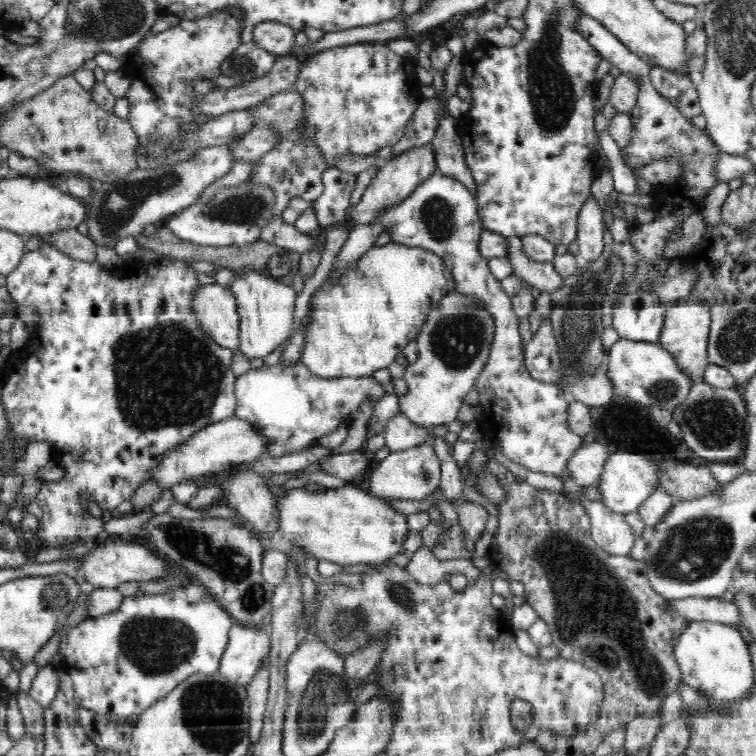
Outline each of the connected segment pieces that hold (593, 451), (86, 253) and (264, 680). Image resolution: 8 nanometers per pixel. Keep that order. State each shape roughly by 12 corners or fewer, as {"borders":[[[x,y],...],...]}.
{"borders":[[[604,444],[583,445],[570,458],[570,476],[596,487],[612,453]],[[77,229],[40,238],[71,258],[93,260],[95,243]],[[271,655],[247,687],[250,745],[260,740],[269,699]]]}

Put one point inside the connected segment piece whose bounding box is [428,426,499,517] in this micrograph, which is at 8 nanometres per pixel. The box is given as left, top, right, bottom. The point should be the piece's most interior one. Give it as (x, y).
(451, 483)

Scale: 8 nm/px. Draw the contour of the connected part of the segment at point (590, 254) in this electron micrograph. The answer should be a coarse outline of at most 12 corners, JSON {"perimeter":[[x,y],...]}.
{"perimeter":[[596,199],[577,219],[579,259],[594,263],[604,252],[604,218]]}

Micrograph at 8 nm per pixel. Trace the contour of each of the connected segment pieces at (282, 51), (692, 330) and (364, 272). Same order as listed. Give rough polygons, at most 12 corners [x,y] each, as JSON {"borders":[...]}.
{"borders":[[[280,22],[254,26],[253,43],[284,58],[297,31]],[[668,306],[658,344],[694,384],[705,382],[711,308]],[[374,246],[312,294],[324,379],[402,360],[450,290],[442,258]]]}

